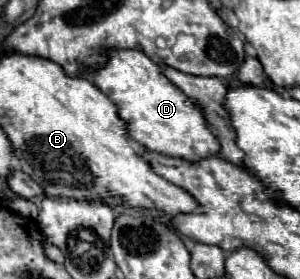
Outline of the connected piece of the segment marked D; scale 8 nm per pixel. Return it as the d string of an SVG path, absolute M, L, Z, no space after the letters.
M110 50L110 60L104 68L100 68L94 74L94 84L118 106L122 118L128 122L128 132L130 136L144 144L150 152L164 154L164 156L174 156L174 158L184 158L190 162L198 162L208 156L216 156L220 152L220 142L214 136L214 132L208 126L206 114L190 100L178 86L174 86L162 72L162 68L152 62L142 50Z

